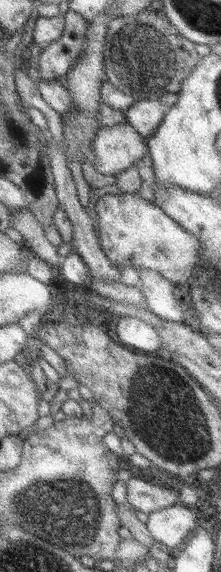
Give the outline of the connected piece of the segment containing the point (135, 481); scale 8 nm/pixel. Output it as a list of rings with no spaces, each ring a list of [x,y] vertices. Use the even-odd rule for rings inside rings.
[[[131,478],[127,482],[127,502],[137,511],[150,515],[158,510],[169,508],[181,502],[178,491],[172,487],[155,486],[139,478]]]

